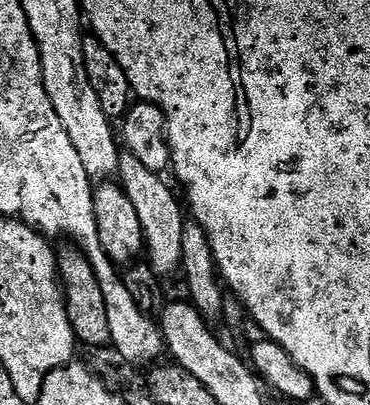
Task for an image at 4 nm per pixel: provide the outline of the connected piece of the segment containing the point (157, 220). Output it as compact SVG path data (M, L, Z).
M125 153L117 160L120 186L125 188L127 197L135 205L135 213L139 217L139 225L143 225L147 262L156 275L168 277L182 270L183 229L187 220L183 203L173 196L173 191L164 183L162 176L156 171L147 169L142 161L130 153Z

